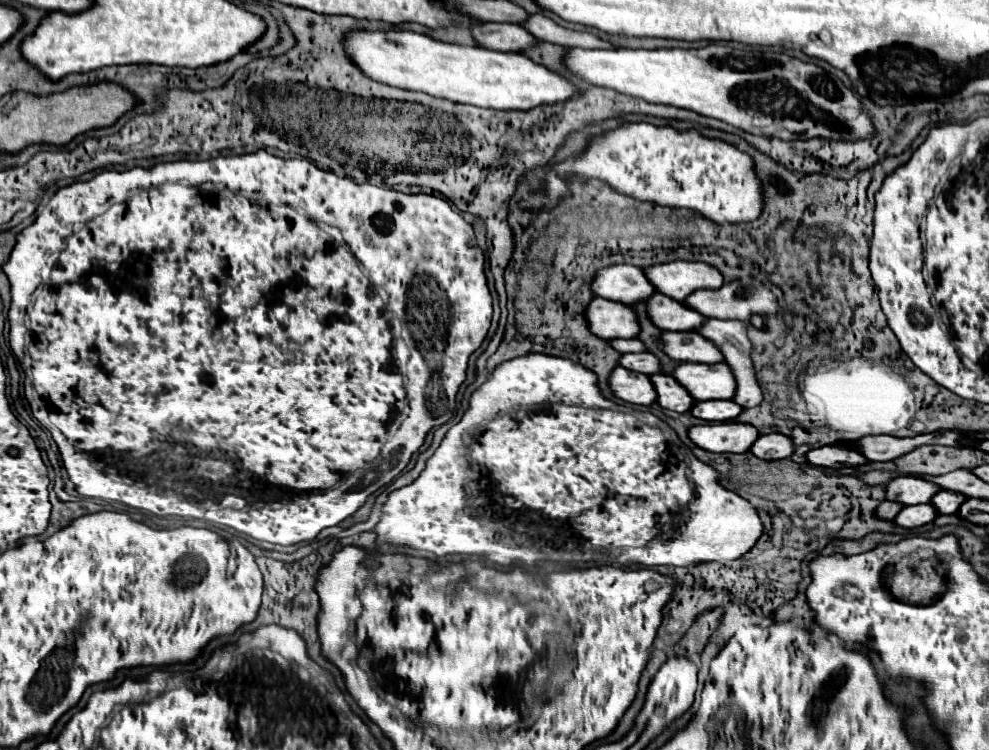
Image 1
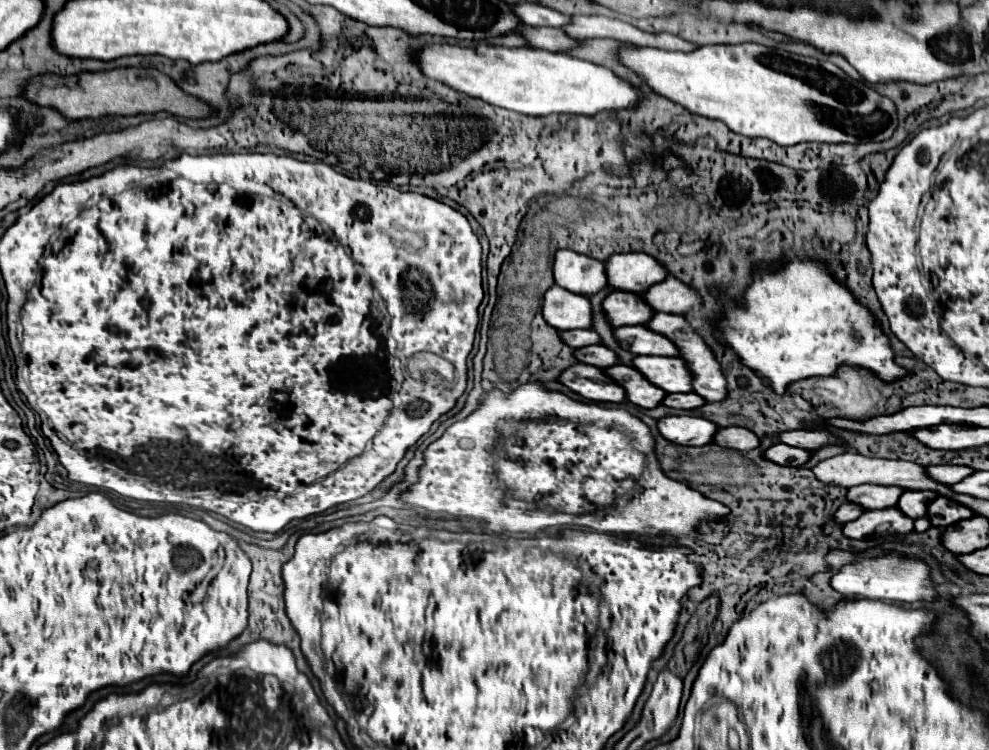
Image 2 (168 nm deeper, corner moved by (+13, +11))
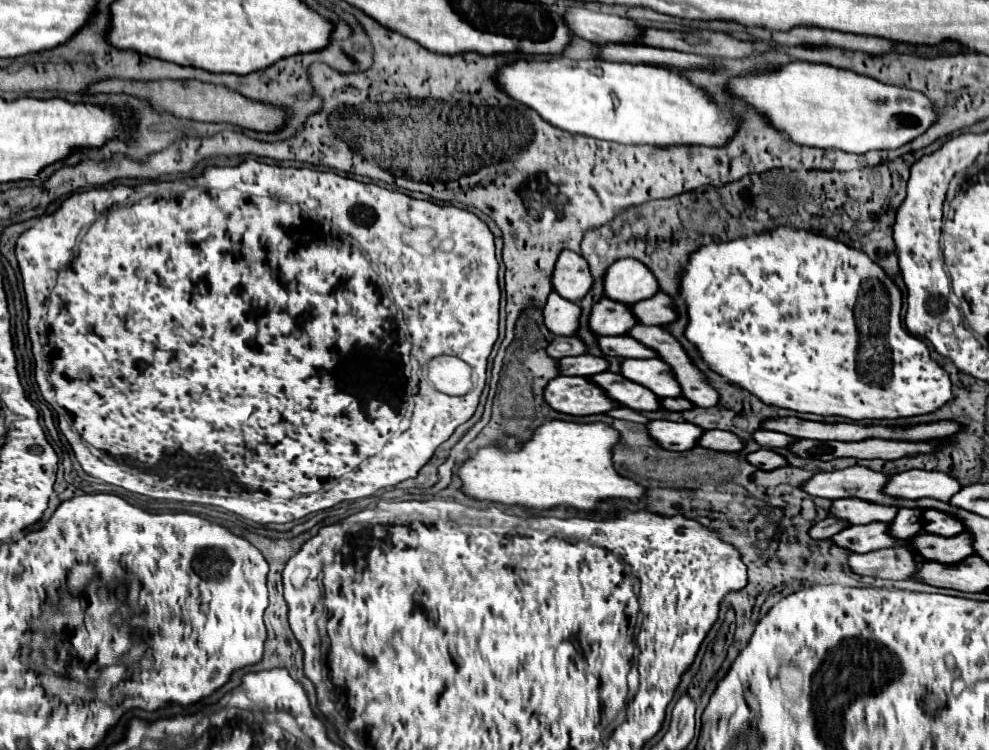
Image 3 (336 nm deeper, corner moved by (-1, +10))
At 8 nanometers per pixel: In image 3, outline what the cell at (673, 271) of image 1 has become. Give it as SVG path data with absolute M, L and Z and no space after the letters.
M620 258L608 270L604 278L604 292L608 298L632 306L658 292L658 282L652 270L636 258Z

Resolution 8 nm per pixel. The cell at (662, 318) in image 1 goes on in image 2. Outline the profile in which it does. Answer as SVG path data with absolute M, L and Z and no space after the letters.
M610 291L602 301L602 311L612 327L642 325L652 317L652 309L640 299L640 295L626 291Z

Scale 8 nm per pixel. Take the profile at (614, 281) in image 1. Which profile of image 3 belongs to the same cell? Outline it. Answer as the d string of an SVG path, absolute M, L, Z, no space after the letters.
M562 250L554 266L552 286L562 298L580 302L594 286L594 276L588 262L572 250Z

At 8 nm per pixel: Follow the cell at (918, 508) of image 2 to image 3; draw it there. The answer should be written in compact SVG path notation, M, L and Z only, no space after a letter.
M900 508L892 520L892 534L898 538L910 538L922 532L922 510L920 508Z

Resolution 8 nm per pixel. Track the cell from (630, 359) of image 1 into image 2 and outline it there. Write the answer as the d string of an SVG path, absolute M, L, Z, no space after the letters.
M590 345L590 347L582 347L582 349L576 349L574 357L580 361L580 363L586 363L586 365L594 365L594 367L600 367L600 369L606 369L610 365L616 365L616 355L614 351L606 349L604 345Z

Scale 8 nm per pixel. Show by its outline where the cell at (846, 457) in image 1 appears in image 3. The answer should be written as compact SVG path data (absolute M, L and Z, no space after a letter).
M758 450L758 452L748 454L746 458L750 464L754 464L760 470L776 470L776 468L782 468L788 464L788 460L774 450Z

